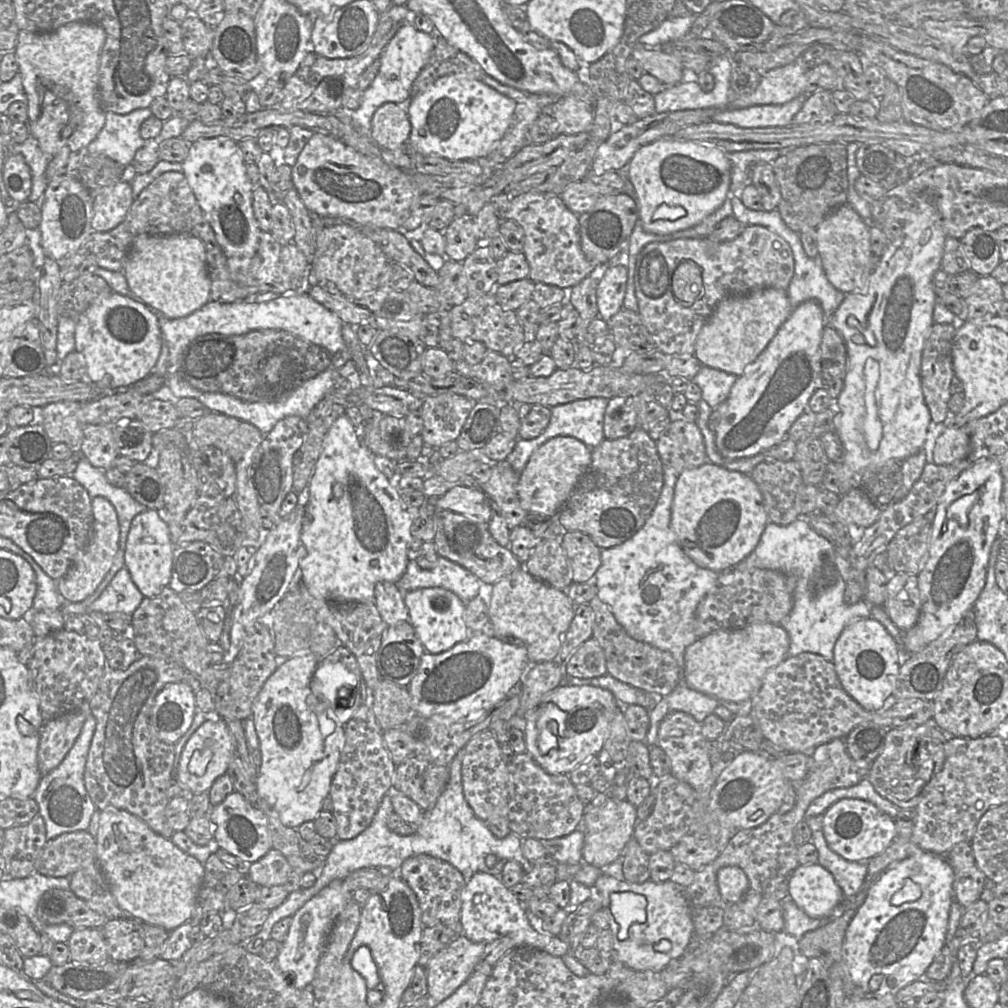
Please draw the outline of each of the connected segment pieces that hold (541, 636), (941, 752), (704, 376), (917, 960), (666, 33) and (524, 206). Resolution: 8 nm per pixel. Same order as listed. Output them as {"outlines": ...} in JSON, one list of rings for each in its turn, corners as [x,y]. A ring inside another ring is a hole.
{"outlines":[[[[521,565],[493,586],[488,606],[489,625],[484,632],[513,643],[524,644],[531,663],[553,661],[559,654],[575,611],[576,607],[566,591],[533,577]]],[[[934,718],[918,726],[890,729],[886,732],[884,751],[874,762],[868,779],[877,793],[899,809],[916,809],[925,786],[943,769],[949,738]]],[[[702,366],[692,381],[700,387],[702,399],[715,409],[727,400],[736,379],[736,375]]],[[[924,850],[891,865],[880,875],[849,924],[842,947],[843,962],[865,997],[895,997],[899,990],[925,977],[926,970],[946,944],[949,912],[954,901],[953,882],[954,871],[946,856]]],[[[694,15],[685,17],[669,16],[658,28],[642,35],[638,43],[644,47],[661,49],[661,45],[664,43],[683,38],[690,31],[694,19]]],[[[525,192],[510,200],[510,207],[500,220],[515,220],[524,230],[523,252],[529,264],[529,279],[569,291],[594,271],[581,248],[578,215],[566,207],[559,194]]]]}

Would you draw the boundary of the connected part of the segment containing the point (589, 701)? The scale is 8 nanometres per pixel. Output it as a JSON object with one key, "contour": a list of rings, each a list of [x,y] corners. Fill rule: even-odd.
{"contour":[[[562,684],[525,715],[526,751],[548,773],[569,774],[603,748],[612,717],[618,709],[614,695],[593,685]]]}

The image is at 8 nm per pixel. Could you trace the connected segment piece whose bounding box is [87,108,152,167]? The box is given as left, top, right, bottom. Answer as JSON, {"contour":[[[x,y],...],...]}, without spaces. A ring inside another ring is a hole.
{"contour":[[[150,108],[136,109],[125,115],[106,112],[105,124],[87,146],[87,153],[106,156],[125,167],[146,144],[140,135],[140,127],[151,116]]]}

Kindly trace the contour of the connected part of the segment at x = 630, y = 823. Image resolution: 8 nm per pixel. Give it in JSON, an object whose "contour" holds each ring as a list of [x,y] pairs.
{"contour":[[[608,798],[598,807],[589,808],[581,819],[581,829],[584,833],[582,848],[582,861],[599,869],[615,862],[621,855],[622,849],[633,836],[633,828],[636,824],[636,811],[630,802],[625,800],[613,800]]]}

